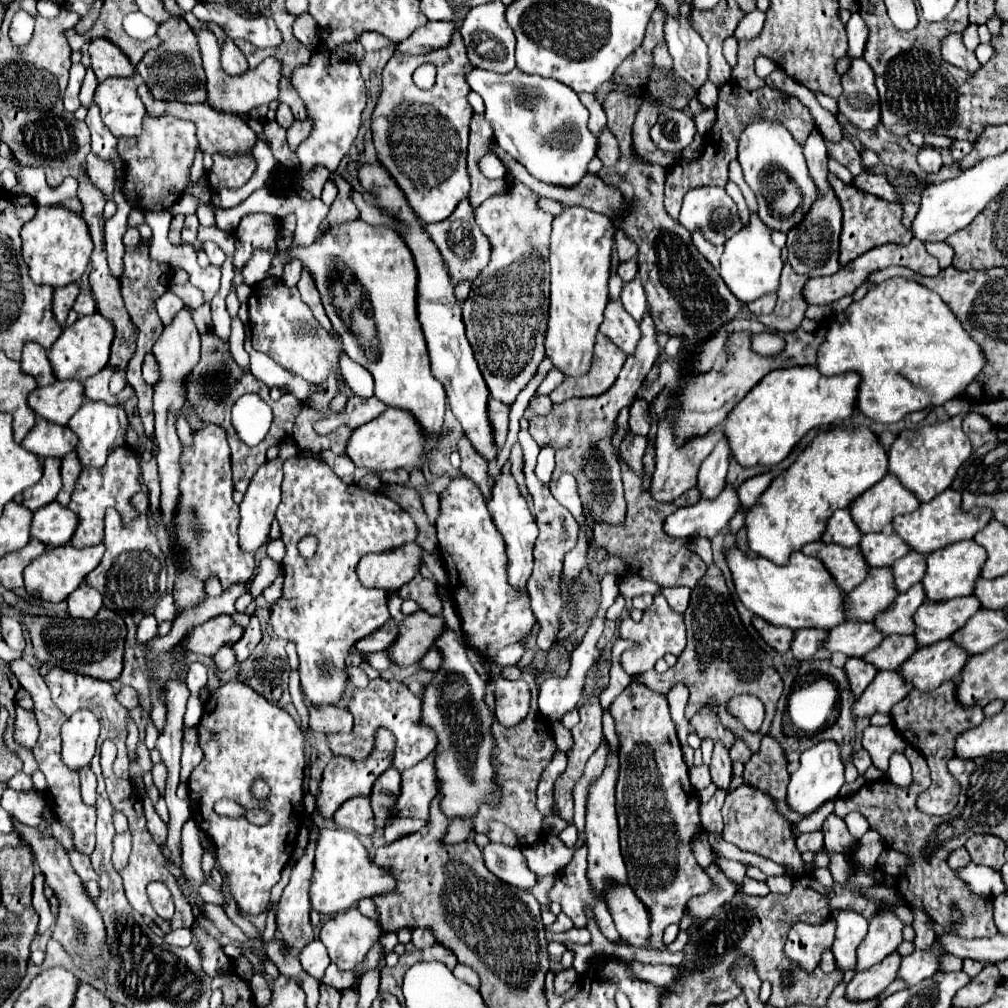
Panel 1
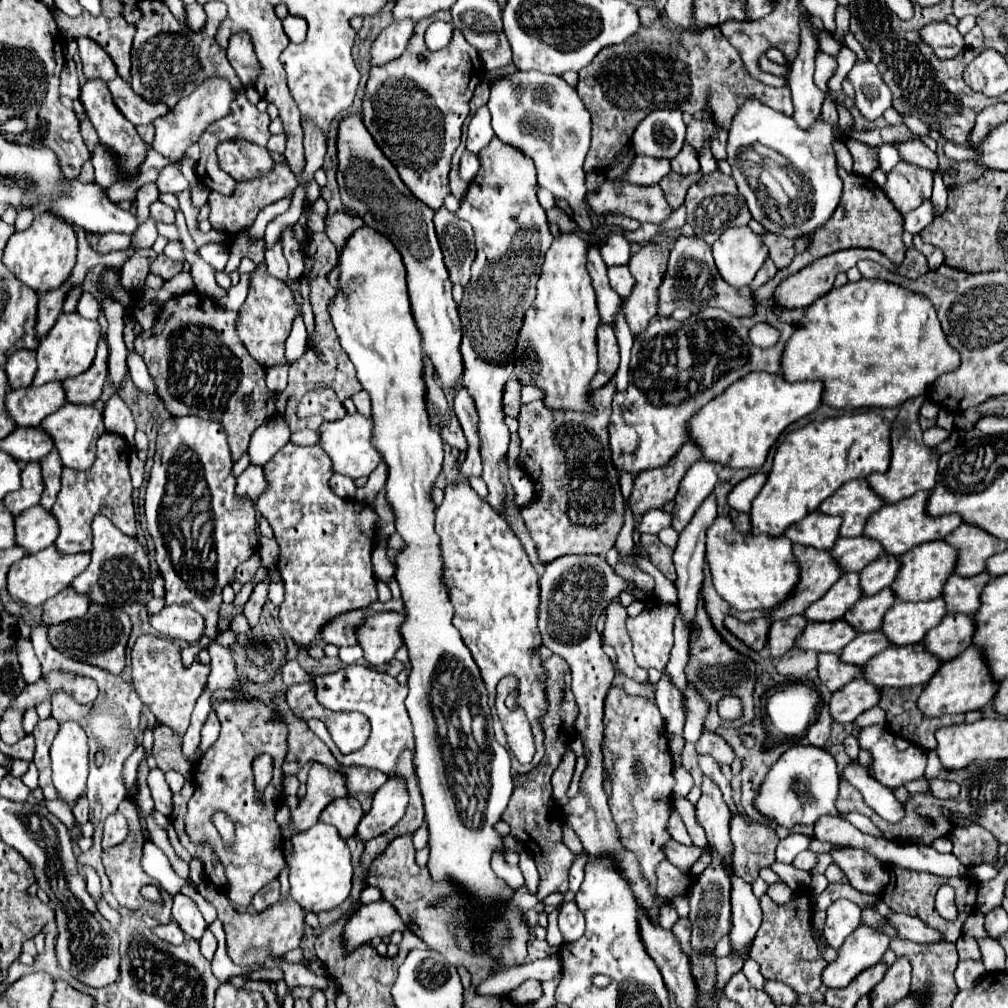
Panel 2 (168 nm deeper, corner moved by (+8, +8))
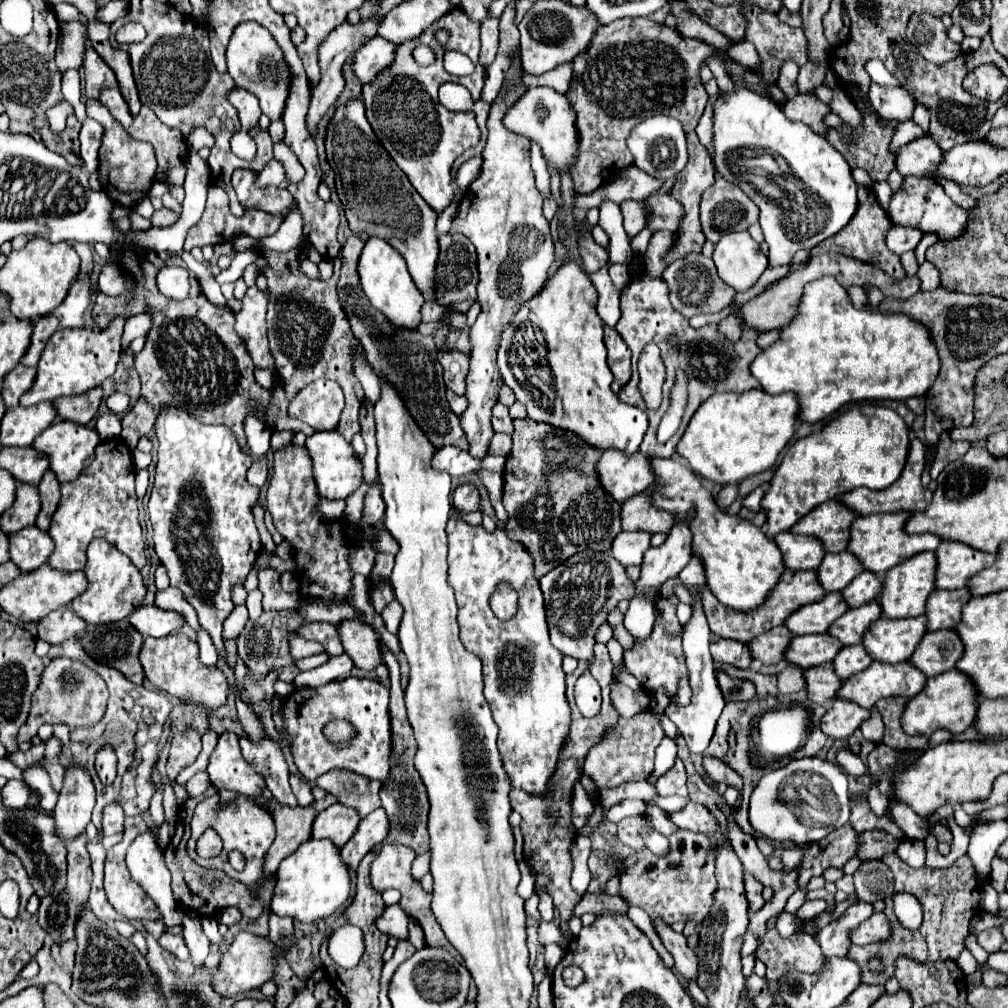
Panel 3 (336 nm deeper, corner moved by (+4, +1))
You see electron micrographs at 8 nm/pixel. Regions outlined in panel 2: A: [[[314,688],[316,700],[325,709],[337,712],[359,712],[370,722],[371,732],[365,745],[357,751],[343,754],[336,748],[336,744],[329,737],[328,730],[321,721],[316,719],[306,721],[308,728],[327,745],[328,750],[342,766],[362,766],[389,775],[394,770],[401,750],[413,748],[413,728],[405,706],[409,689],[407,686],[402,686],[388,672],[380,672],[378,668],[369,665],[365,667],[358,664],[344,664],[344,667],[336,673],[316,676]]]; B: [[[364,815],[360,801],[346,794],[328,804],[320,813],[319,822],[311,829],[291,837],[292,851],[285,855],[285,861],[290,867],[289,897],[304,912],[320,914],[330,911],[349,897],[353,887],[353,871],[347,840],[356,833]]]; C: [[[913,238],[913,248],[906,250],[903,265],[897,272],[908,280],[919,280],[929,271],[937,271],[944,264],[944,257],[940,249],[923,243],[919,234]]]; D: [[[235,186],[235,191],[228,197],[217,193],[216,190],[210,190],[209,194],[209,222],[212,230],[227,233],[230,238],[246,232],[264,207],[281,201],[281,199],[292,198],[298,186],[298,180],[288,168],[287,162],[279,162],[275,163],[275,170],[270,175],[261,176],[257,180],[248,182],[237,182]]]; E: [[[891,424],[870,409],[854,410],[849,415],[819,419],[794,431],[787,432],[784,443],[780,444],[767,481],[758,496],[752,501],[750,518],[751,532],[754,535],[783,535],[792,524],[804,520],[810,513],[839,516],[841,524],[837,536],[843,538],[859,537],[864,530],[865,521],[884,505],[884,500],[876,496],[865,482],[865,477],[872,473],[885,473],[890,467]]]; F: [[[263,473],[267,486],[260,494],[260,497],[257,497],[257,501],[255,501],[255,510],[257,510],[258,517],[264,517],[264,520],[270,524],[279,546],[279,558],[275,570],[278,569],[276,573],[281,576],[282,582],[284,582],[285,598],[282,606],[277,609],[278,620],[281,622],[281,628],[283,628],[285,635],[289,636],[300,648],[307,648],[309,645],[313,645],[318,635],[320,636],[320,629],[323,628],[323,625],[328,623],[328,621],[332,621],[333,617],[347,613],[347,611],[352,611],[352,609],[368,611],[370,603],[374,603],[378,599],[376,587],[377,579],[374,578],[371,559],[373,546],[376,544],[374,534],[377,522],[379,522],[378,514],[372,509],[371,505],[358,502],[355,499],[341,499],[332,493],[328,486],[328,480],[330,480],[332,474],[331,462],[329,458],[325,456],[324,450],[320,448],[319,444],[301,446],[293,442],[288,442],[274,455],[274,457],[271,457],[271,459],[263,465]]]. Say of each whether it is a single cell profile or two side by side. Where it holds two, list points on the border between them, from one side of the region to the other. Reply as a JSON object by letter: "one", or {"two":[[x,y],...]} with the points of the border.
{"A":"one","B":{"two":[[319,822],[331,824],[346,840]]},"C":{"two":[[913,248],[925,258],[929,270]]},"D":"one","E":{"two":[[864,479],[846,481],[818,506],[817,511]]},"F":"one"}

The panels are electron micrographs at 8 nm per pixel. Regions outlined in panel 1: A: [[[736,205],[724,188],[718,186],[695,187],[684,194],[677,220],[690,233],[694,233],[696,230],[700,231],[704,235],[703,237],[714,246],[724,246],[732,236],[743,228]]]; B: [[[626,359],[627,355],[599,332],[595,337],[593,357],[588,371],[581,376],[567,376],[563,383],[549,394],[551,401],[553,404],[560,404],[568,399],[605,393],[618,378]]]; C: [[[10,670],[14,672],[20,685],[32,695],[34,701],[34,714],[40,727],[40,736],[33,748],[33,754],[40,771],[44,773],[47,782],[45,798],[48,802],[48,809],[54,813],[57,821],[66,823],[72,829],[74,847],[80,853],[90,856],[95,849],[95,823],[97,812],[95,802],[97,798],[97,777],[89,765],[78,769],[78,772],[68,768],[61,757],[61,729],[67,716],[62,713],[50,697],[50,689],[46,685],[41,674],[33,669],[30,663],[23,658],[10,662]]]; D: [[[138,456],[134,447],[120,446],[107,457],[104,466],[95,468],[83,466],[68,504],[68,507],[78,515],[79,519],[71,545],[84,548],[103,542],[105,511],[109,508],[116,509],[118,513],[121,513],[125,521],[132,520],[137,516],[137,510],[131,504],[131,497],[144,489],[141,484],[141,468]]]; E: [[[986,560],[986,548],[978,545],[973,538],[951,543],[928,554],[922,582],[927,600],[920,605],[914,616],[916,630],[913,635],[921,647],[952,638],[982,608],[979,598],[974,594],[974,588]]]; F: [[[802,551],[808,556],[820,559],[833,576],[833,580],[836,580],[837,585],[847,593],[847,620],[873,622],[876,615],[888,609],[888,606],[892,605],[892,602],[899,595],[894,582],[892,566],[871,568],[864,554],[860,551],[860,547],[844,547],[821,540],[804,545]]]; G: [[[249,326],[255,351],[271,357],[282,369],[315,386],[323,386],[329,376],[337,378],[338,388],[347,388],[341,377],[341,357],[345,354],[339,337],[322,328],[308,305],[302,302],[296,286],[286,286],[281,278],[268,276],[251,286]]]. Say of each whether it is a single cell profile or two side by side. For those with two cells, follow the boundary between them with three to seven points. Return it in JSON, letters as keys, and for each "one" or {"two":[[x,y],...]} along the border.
{"A":"one","B":"one","C":{"two":[[78,772],[81,797],[87,804],[93,807]]},"D":"one","E":{"two":[[973,594],[968,593],[963,596],[954,596],[946,600],[927,600]]},"F":{"two":[[870,567],[865,577],[847,593]]},"G":"one"}

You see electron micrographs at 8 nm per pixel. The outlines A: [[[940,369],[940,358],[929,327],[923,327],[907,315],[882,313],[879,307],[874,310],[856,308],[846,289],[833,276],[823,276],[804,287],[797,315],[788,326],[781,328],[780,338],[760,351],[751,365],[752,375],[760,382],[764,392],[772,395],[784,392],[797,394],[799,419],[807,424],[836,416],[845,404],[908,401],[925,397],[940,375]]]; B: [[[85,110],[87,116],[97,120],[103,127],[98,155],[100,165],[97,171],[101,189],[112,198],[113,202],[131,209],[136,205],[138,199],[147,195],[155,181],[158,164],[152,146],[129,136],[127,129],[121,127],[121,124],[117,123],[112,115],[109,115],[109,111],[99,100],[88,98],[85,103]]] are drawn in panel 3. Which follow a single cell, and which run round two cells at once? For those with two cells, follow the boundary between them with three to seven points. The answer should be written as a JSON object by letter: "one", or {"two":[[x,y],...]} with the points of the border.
{"A":"one","B":"one"}

